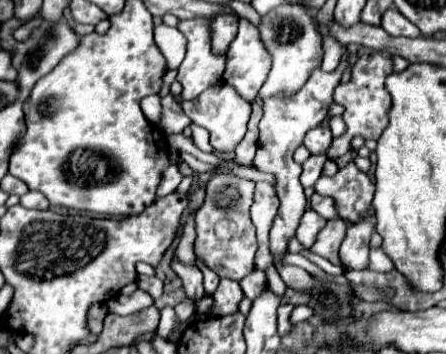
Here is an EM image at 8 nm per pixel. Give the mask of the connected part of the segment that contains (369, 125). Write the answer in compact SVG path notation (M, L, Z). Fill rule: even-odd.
M371 53L371 55L361 55L359 61L353 65L353 73L351 73L351 81L349 83L341 83L335 87L333 93L333 101L339 103L345 113L343 119L347 123L347 129L341 137L335 137L327 157L337 161L341 155L345 155L351 149L351 139L353 137L363 137L363 139L379 139L379 135L383 133L383 129L387 127L387 111L391 107L391 95L385 89L385 77L393 71L391 67L391 59L381 55L381 53Z

